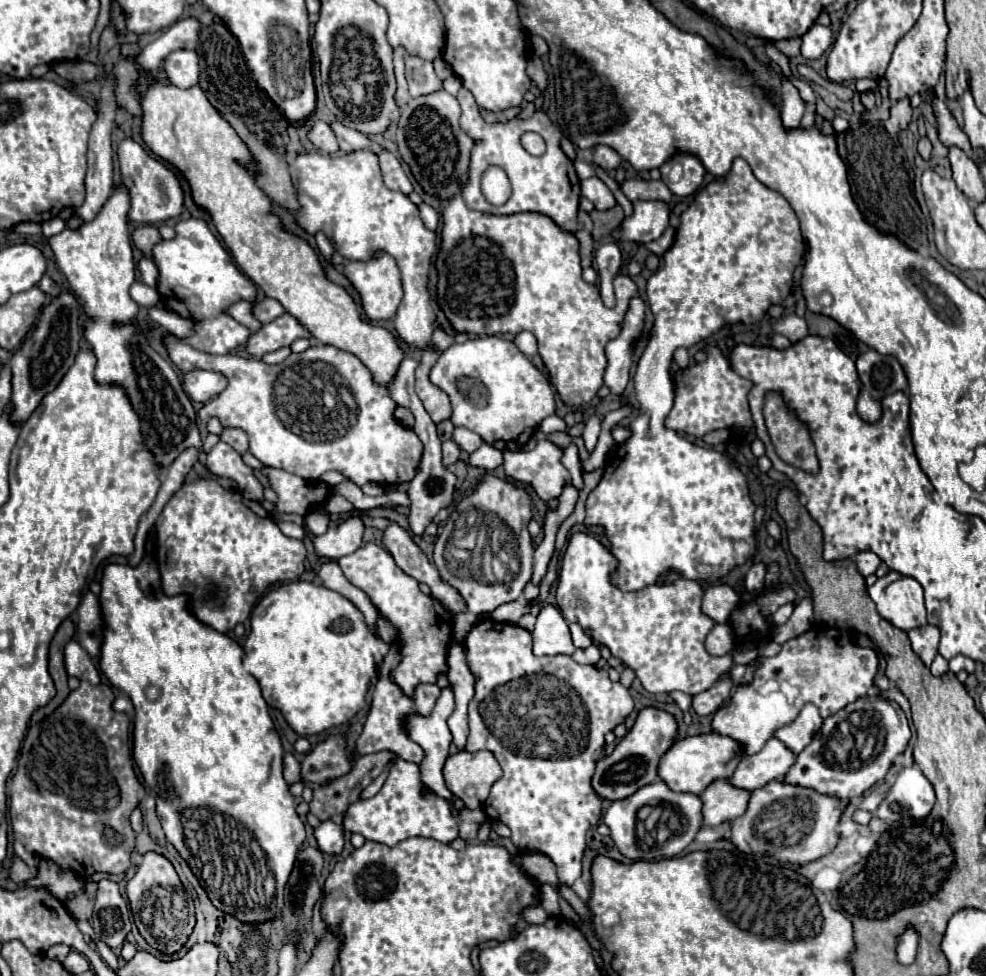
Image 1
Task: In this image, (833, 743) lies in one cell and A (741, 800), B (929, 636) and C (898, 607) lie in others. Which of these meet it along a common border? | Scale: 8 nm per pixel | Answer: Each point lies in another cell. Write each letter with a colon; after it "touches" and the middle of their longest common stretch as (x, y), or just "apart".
A: apart
B: apart
C: apart

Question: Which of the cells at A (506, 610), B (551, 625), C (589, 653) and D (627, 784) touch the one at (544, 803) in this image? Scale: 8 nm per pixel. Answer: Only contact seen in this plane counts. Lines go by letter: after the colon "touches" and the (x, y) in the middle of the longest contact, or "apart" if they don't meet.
A: touches (501, 621)
B: touches (544, 655)
C: touches (580, 663)
D: touches (592, 776)

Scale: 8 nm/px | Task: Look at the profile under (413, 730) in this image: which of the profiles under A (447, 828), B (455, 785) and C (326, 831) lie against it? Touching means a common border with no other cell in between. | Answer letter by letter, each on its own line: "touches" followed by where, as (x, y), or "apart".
A: touches (439, 795)
B: touches (443, 777)
C: apart

